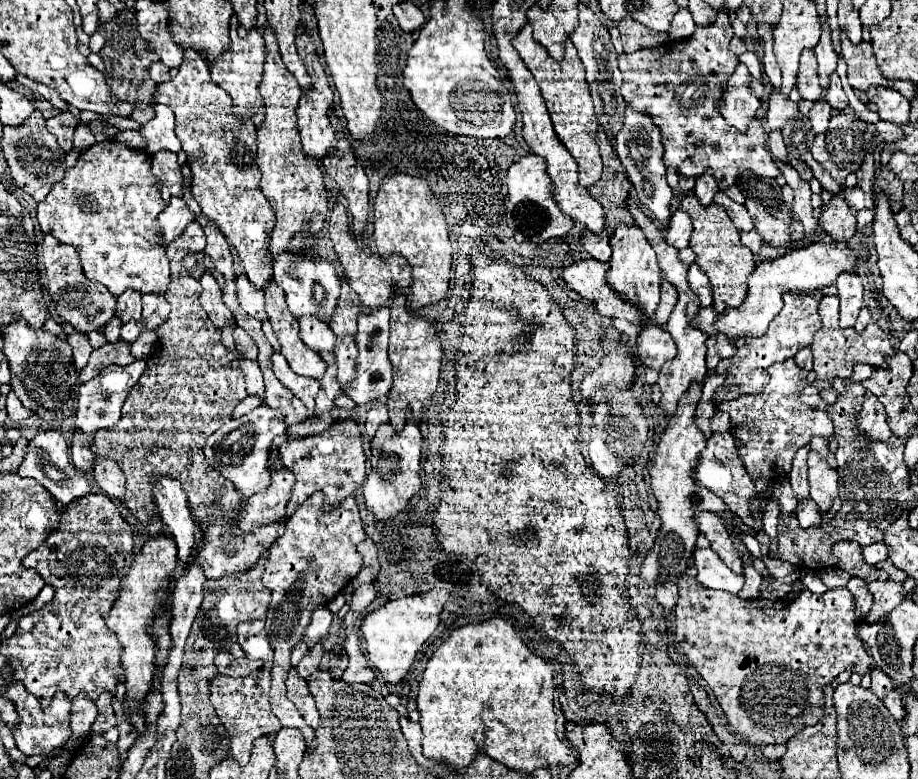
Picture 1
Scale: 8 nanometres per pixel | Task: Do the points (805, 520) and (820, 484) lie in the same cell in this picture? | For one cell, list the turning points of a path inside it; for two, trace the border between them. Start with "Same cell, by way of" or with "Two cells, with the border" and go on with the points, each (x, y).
Two cells, with the border (810, 497), (811, 500), (815, 502), (816, 507), (818, 509), (818, 513), (822, 515)

